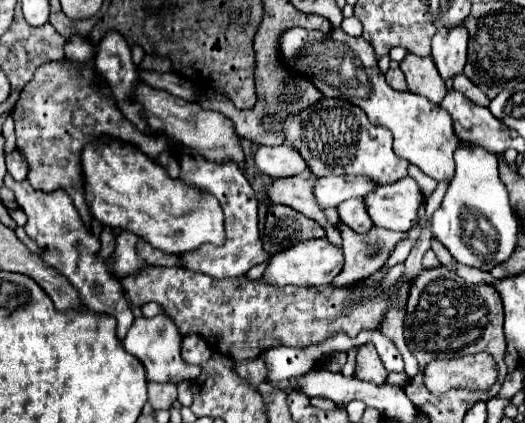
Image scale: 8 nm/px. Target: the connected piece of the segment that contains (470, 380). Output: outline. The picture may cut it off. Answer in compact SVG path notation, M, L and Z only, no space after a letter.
M486 352L452 360L432 360L424 372L426 388L434 394L450 388L486 390L496 382L496 376L496 362Z

